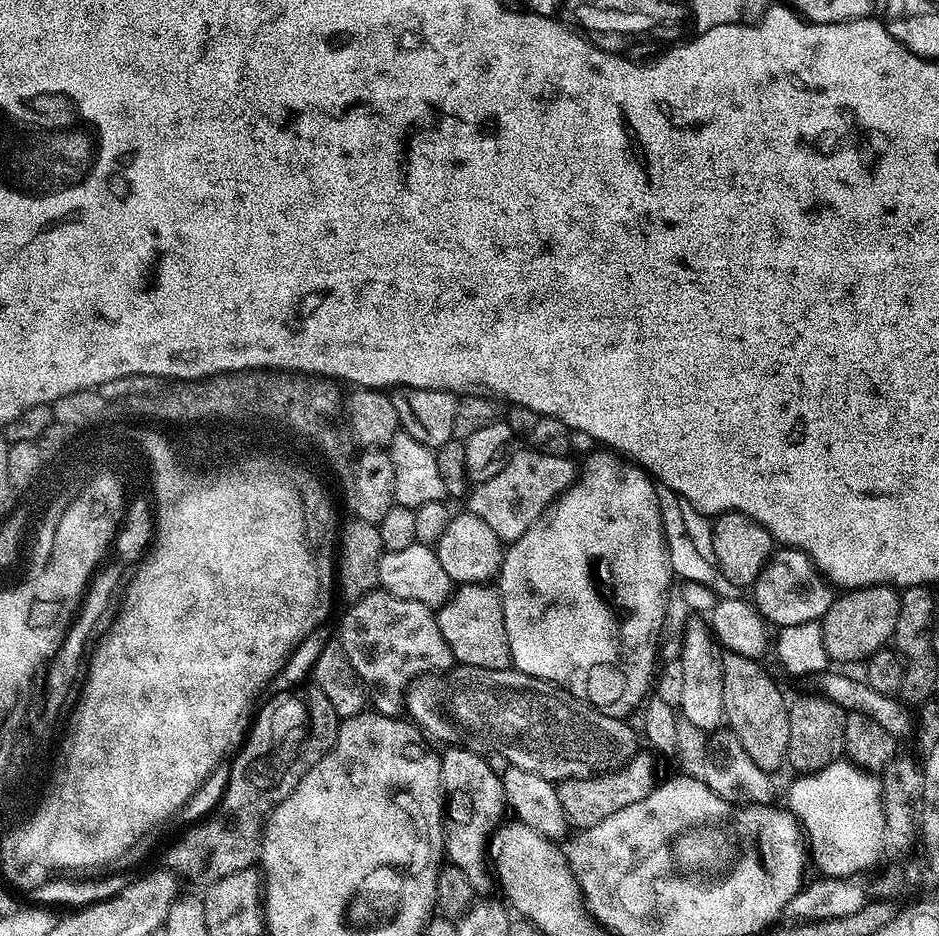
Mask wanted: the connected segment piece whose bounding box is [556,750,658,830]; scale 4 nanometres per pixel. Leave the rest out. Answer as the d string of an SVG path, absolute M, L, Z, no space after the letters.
M637 751L627 764L615 770L577 780L559 781L556 784L558 802L562 802L569 825L576 830L589 828L602 822L602 818L610 818L610 814L618 814L618 810L630 806L633 802L642 802L642 798L650 795L658 783L658 777L656 777L656 764L652 761L653 753L648 752Z

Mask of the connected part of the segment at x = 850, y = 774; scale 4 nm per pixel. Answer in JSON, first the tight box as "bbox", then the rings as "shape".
{"bbox":[786,760,886,876],"shape":[[[839,760],[834,763],[831,763],[830,766],[826,766],[820,772],[809,772],[798,777],[796,779],[789,792],[788,792],[788,801],[786,801],[787,807],[792,815],[797,818],[800,823],[803,831],[805,832],[810,852],[812,855],[813,863],[822,870],[821,873],[824,876],[850,876],[850,875],[859,875],[864,871],[867,871],[868,867],[874,865],[882,850],[885,851],[886,848],[886,838],[885,838],[885,812],[883,810],[882,802],[882,781],[879,777],[867,773],[864,769],[858,768],[855,764],[848,760]]]}

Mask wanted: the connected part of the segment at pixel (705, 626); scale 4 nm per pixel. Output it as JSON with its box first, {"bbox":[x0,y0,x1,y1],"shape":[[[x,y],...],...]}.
{"bbox":[678,616,725,732],"shape":[[[692,616],[690,618],[692,619],[684,628],[682,652],[678,656],[683,678],[682,698],[678,702],[678,708],[686,722],[688,720],[694,727],[706,730],[705,732],[712,732],[725,719],[722,681],[724,654],[712,633],[711,625],[703,617]]]}

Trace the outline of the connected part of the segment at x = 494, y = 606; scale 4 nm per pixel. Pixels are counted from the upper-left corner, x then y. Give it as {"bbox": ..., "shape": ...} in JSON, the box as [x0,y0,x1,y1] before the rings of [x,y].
{"bbox":[436,583,513,670],"shape":[[[491,583],[459,585],[436,612],[436,621],[456,662],[486,670],[513,667],[499,587]]]}

